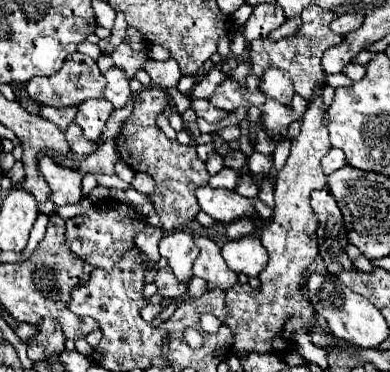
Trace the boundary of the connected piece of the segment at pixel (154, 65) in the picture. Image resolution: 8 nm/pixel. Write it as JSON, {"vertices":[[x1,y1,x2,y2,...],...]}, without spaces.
{"vertices":[[173,58,167,60,167,62,153,62,153,60,149,60,145,64,145,70,149,72,151,80,157,86,163,86,163,88,177,88,177,84,181,80,179,66,177,66,177,62]]}

